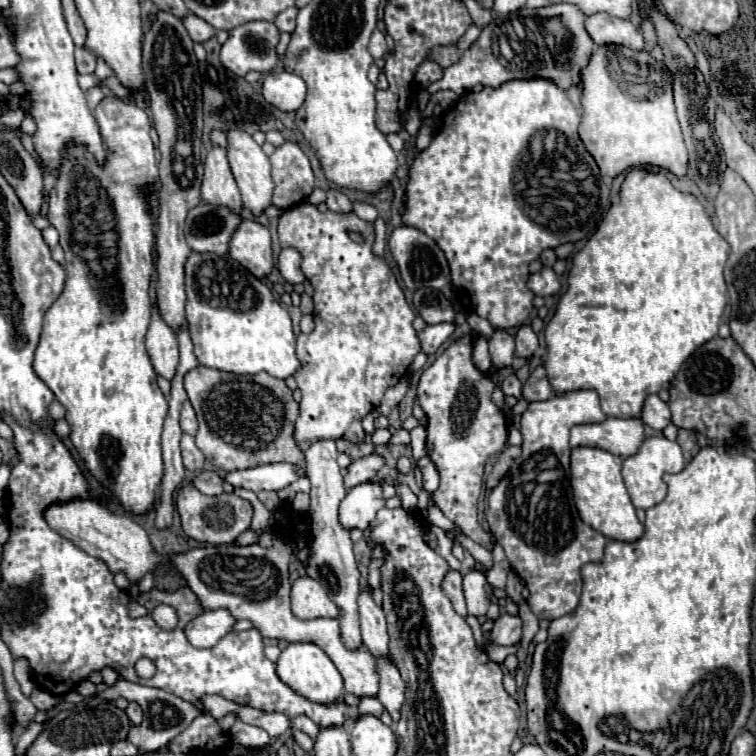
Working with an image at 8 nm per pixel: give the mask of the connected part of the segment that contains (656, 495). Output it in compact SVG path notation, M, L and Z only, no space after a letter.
M650 436L642 442L640 450L628 458L624 458L622 464L622 478L624 484L628 488L628 494L632 498L632 504L636 508L650 508L654 504L658 504L664 496L666 496L666 484L662 480L664 472L680 472L684 468L684 458L682 458L682 450L678 446L678 442L672 442L664 436Z

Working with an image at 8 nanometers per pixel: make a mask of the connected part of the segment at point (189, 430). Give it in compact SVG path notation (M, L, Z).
M186 400L184 406L182 406L182 412L180 412L180 426L186 434L194 436L196 430L198 430L198 422L196 422L196 414L194 414L194 408L192 404Z

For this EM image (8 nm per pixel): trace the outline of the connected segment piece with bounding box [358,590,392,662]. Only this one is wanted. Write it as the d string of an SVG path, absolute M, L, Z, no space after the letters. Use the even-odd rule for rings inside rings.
M364 590L358 598L360 606L360 628L362 628L362 644L376 656L388 658L392 662L390 646L388 646L388 632L386 632L386 618L380 606L374 604L370 590Z

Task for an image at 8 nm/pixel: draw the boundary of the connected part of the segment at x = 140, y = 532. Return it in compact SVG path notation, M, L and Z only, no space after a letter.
M72 500L68 504L54 504L44 512L44 516L50 528L54 528L60 536L72 540L90 556L104 560L112 572L126 572L132 582L138 582L146 572L154 570L156 562L160 560L144 528L140 528L128 516L118 516L106 510L98 500Z

